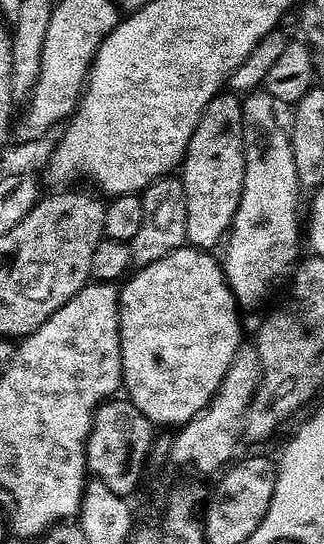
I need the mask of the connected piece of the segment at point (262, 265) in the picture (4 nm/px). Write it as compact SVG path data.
M254 91L241 102L245 178L223 256L225 278L241 307L263 304L272 295L277 280L298 264L297 248L303 245L303 229L297 226L299 186L293 148L286 126L277 122L276 108L273 98L264 91Z

